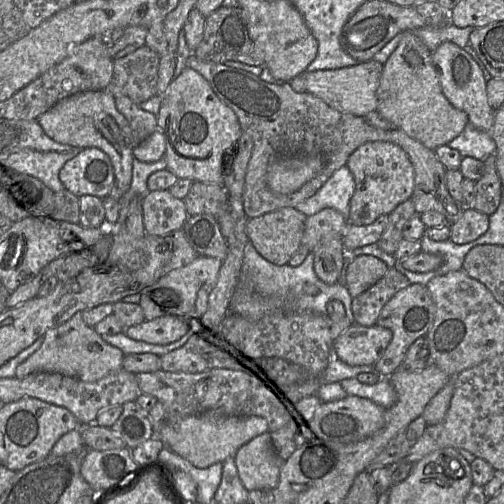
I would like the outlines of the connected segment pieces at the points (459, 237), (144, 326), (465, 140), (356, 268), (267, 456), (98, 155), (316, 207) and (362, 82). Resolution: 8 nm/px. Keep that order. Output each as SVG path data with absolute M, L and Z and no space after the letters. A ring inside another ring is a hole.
M465 207L460 218L450 225L449 239L456 244L467 244L483 235L489 227L489 216Z
M178 317L143 323L125 328L125 334L137 341L167 345L181 339L191 327L191 317Z
M469 123L447 146L458 151L462 157L471 157L482 162L496 152L491 133L476 129Z
M365 254L351 256L348 261L346 287L351 296L357 297L387 273L389 267L381 259Z
M269 432L243 445L236 452L233 461L239 479L248 492L276 488L282 464L285 462L275 452Z
M88 147L68 160L59 172L66 189L78 197L94 195L102 199L109 196L115 173L108 155L96 147Z
M345 165L335 171L313 196L299 203L295 208L306 216L314 215L325 208L333 208L348 220L354 192L354 176Z
M372 59L340 69L305 71L301 76L304 76L306 92L322 99L338 111L366 117L377 109L378 88L383 65Z

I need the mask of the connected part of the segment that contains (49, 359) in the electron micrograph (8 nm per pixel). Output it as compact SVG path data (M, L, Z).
M82 312L75 313L58 327L49 329L43 335L40 348L17 366L15 377L24 378L37 372L53 372L85 382L95 382L121 369L125 356L123 351L105 342L93 327L88 326L83 320Z

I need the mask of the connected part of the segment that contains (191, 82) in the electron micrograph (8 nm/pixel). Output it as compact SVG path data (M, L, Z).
M186 67L173 78L157 121L158 129L165 135L167 169L178 179L223 186L224 155L240 139L242 129L234 111L219 99L199 72Z

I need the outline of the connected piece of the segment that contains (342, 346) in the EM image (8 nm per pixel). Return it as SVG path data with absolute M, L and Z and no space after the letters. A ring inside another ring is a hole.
M352 324L336 339L338 357L351 366L375 365L383 356L393 337L390 329Z

